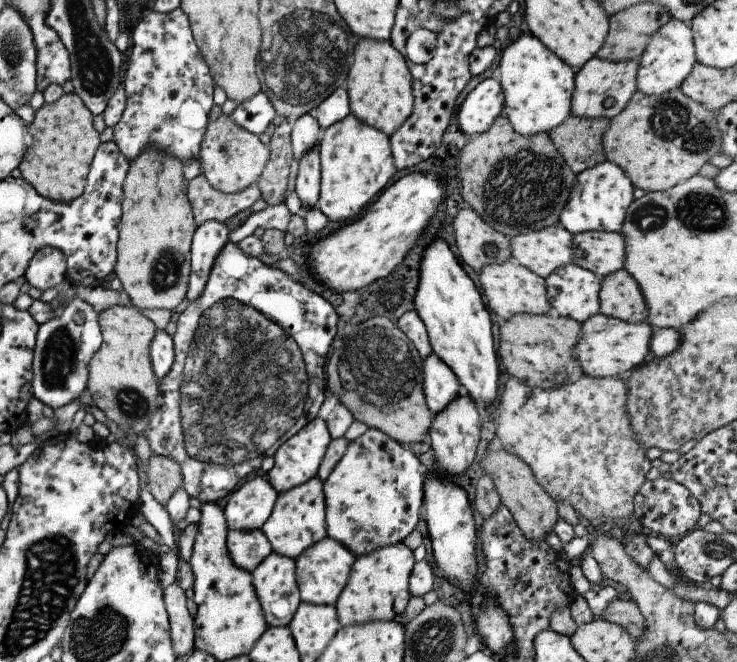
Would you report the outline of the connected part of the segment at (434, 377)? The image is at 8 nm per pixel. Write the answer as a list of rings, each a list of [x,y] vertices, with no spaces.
[[[435,353],[422,359],[422,393],[433,415],[458,395],[459,382],[455,378],[454,372]]]

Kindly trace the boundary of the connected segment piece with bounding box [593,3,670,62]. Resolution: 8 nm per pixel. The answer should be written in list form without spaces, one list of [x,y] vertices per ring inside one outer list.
[[[649,3],[633,5],[612,14],[608,18],[608,31],[603,44],[597,52],[594,52],[593,57],[611,62],[636,60],[644,51],[651,34],[663,26],[669,18],[669,14],[663,8]]]

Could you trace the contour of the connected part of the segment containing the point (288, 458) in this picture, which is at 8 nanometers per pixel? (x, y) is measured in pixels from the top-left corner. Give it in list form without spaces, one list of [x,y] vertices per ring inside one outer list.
[[[315,417],[307,422],[293,436],[285,439],[268,460],[265,476],[268,483],[280,493],[288,491],[294,486],[299,486],[315,477],[319,463],[330,440],[330,434],[323,419]]]

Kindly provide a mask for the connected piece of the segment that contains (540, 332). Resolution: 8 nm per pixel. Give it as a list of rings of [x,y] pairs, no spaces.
[[[521,313],[509,317],[499,326],[496,353],[499,363],[509,377],[533,388],[551,389],[575,382],[582,374],[573,348],[580,337],[580,322],[553,313],[529,315]]]

